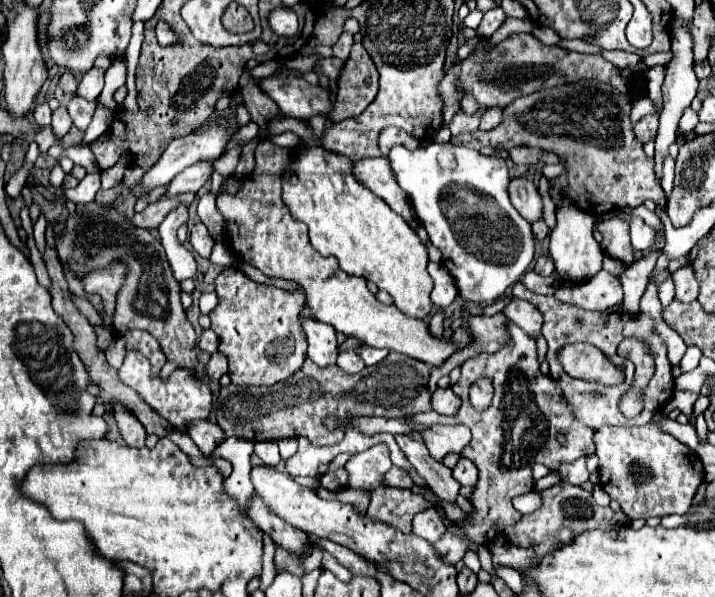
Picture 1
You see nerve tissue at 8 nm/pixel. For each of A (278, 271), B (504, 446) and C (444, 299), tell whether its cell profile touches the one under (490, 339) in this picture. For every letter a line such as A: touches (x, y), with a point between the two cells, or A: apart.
A: touches (443, 361)
B: touches (495, 351)
C: apart

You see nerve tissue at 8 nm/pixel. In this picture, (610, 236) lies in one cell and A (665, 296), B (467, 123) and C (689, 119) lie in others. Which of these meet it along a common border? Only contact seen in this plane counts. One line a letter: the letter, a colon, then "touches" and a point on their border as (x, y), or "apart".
A: apart
B: apart
C: apart

